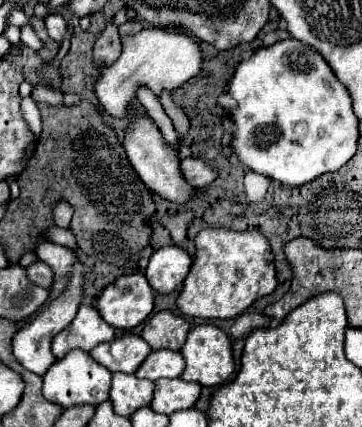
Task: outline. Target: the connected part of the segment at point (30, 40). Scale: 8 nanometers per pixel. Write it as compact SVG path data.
M30 25L22 27L22 45L30 47L30 49L34 49L34 51L40 51L40 49L44 47L44 43L36 37L36 33L34 33L34 29L32 29Z

